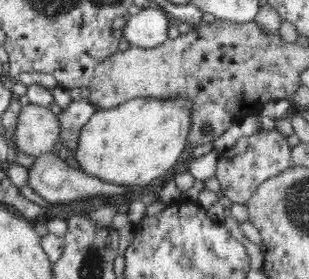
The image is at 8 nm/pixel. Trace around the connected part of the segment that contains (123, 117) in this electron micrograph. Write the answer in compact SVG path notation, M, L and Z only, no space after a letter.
M137 98L115 108L96 110L77 136L78 148L75 149L74 159L78 161L78 169L86 175L123 186L147 186L159 176L169 174L173 166L179 162L183 150L187 148L193 109L189 107L189 102L185 101Z

